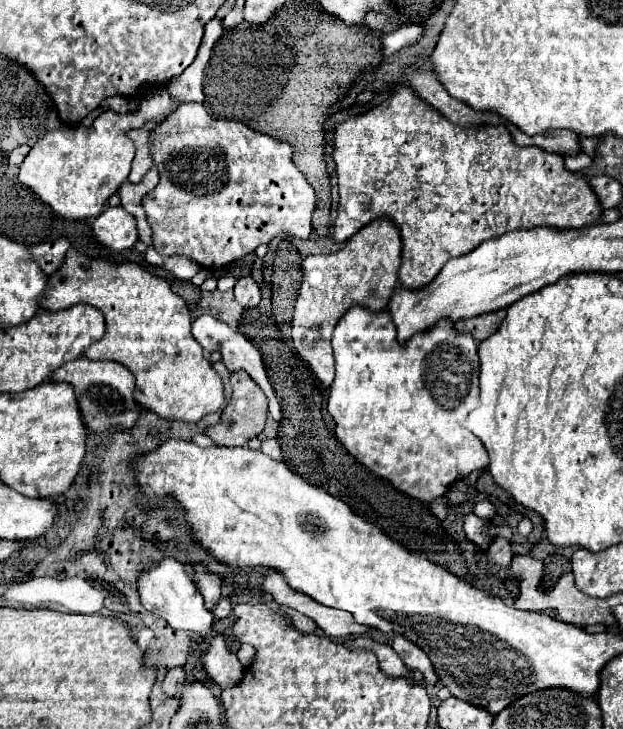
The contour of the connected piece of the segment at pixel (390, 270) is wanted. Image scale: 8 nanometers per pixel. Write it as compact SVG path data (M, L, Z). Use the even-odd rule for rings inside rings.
M389 219L369 223L333 255L303 257L303 283L291 319L291 339L299 357L309 365L327 391L335 376L331 339L337 321L355 305L361 305L373 313L383 311L397 283L399 263L401 237L399 229Z

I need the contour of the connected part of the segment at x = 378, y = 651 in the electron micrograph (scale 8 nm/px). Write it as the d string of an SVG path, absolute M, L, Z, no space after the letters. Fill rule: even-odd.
M357 637L353 641L347 641L349 647L369 647L377 659L379 659L379 665L381 665L381 671L385 671L385 675L389 677L409 677L409 669L403 665L401 657L397 657L397 653L393 651L391 645L385 645L385 643L375 643L367 637Z

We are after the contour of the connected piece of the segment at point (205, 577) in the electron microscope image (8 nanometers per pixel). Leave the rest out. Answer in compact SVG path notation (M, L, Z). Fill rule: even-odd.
M193 565L191 573L193 573L193 579L197 583L199 593L205 599L205 607L213 609L217 605L217 601L221 599L221 575L205 573L205 569L201 565Z

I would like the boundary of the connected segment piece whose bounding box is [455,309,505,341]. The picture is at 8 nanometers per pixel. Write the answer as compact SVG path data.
M505 309L459 321L455 327L457 327L457 331L465 331L465 333L473 335L473 339L477 339L477 341L485 341L487 337L491 337L497 331L503 317L505 317Z

